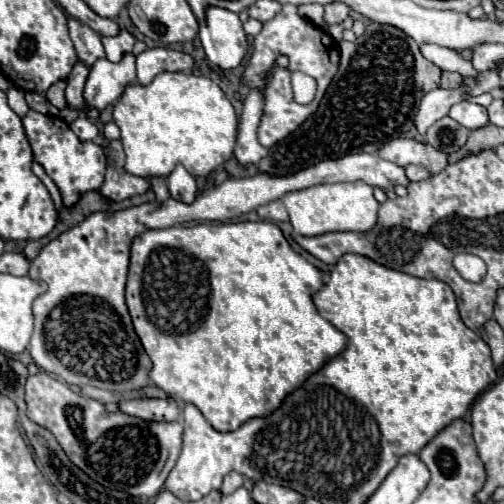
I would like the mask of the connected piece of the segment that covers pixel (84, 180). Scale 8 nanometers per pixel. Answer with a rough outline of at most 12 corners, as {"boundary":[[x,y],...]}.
{"boundary":[[22,118],[34,158],[64,206],[102,186],[106,156],[64,120]]}

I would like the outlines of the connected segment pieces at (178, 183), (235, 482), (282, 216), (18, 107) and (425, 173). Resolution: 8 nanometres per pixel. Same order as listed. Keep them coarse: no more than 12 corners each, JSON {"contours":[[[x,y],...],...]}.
{"contours":[[[182,166],[168,176],[170,198],[192,204],[196,180]],[[230,472],[220,492],[230,494],[242,486],[242,474]],[[280,200],[260,206],[258,216],[272,222],[288,222]],[[8,90],[10,108],[22,118],[30,108],[24,92]],[[420,164],[406,166],[406,176],[412,182],[428,180],[432,176]]]}

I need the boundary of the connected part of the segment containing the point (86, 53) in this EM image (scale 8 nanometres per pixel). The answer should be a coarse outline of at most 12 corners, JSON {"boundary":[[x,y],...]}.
{"boundary":[[68,20],[78,62],[104,58],[102,40],[88,24]]}

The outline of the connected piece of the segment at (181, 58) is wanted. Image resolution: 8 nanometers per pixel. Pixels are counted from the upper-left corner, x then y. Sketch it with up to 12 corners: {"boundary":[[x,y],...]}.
{"boundary":[[152,48],[136,56],[136,82],[160,72],[190,72],[188,54]]}

